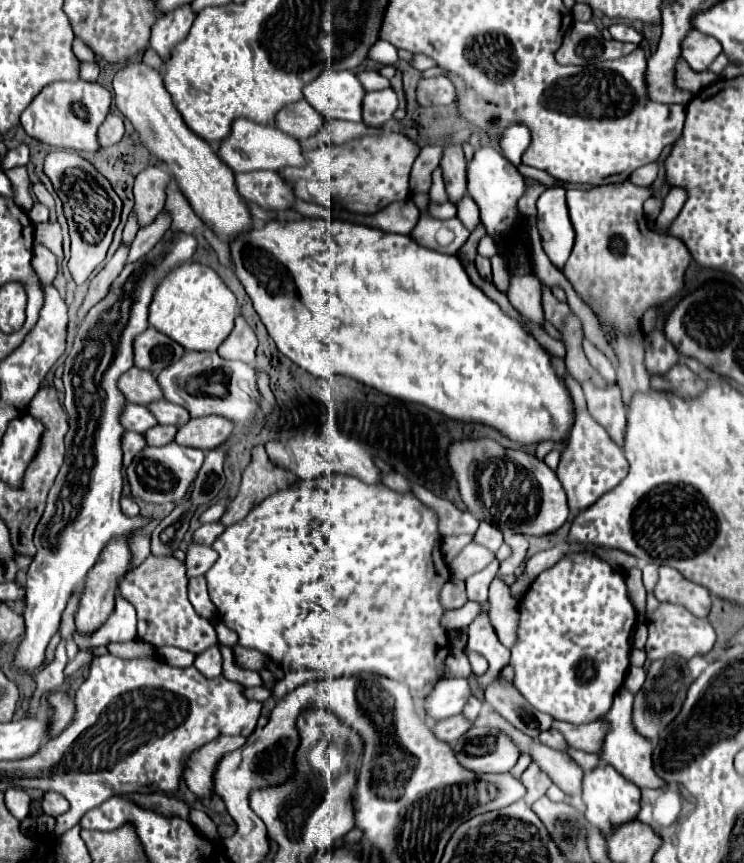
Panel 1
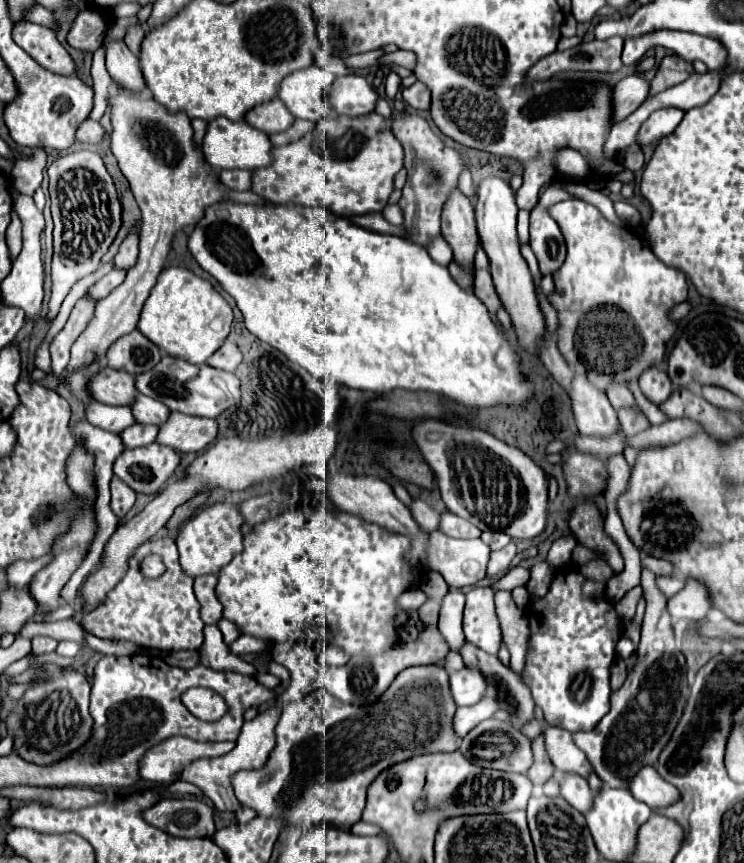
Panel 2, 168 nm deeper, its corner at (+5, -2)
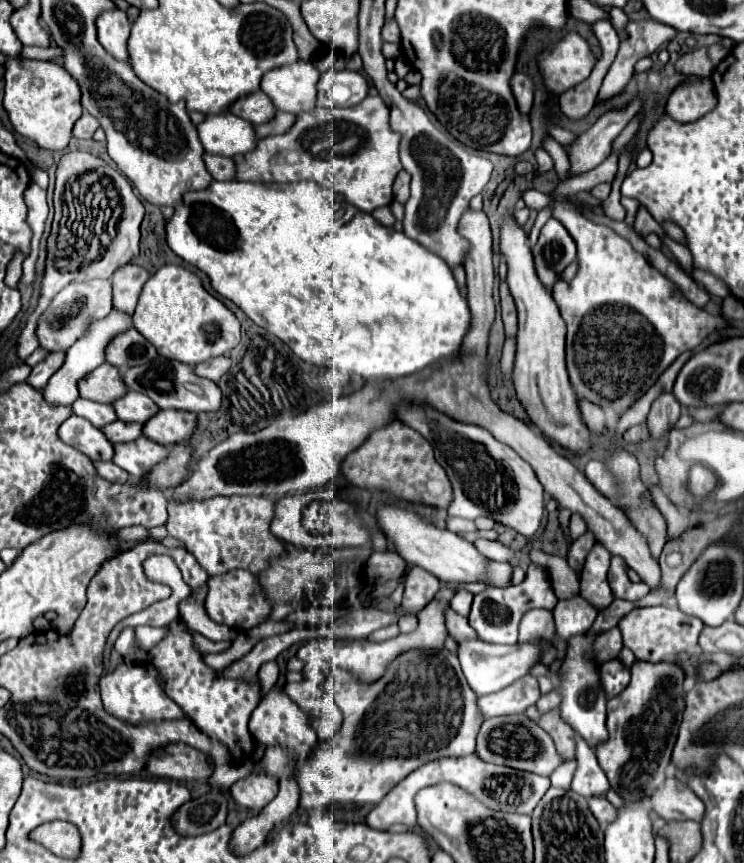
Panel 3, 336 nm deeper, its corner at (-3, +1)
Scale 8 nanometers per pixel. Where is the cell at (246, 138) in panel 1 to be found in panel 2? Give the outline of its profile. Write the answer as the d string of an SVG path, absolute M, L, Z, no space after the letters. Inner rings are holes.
M218 117L216 121L208 123L208 131L202 143L202 153L206 161L212 165L214 171L222 169L260 169L272 165L272 143L264 131L250 127L246 121L228 121L226 117Z

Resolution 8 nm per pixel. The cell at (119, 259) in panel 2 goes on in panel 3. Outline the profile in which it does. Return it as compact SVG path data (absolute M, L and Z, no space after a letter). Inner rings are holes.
M122 266L112 278L112 304L114 310L128 310L128 314L134 314L140 290L144 286L144 282L150 278L150 274L136 266Z

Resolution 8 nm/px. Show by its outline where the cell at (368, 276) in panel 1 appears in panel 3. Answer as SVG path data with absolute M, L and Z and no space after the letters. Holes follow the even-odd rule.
M214 180L208 188L198 192L186 192L182 196L182 202L176 204L174 216L166 220L166 244L170 250L180 256L184 262L196 266L210 278L210 286L230 302L234 302L254 324L262 326L270 334L278 336L284 344L290 346L290 350L300 356L304 362L314 366L340 366L364 380L374 378L398 378L408 376L414 372L424 370L426 366L436 366L440 358L450 358L460 352L462 338L470 324L470 308L468 302L460 296L460 290L456 286L456 280L450 272L450 268L444 264L442 258L436 254L430 254L424 246L410 240L402 232L396 232L394 228L382 226L376 222L370 214L364 214L362 210L356 210L354 206L348 206L340 194L326 190L324 186L316 182L292 182L292 184L262 184L262 182L218 182Z

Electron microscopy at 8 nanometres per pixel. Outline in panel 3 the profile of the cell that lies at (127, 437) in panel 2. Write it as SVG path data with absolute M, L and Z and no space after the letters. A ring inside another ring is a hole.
M110 422L108 426L100 428L104 432L104 436L116 444L116 442L132 442L136 440L138 436L142 436L142 424L136 424L136 422Z

